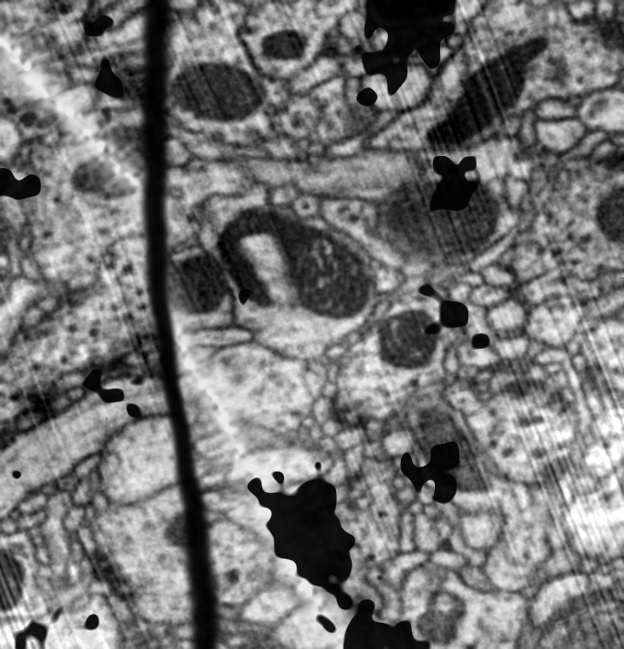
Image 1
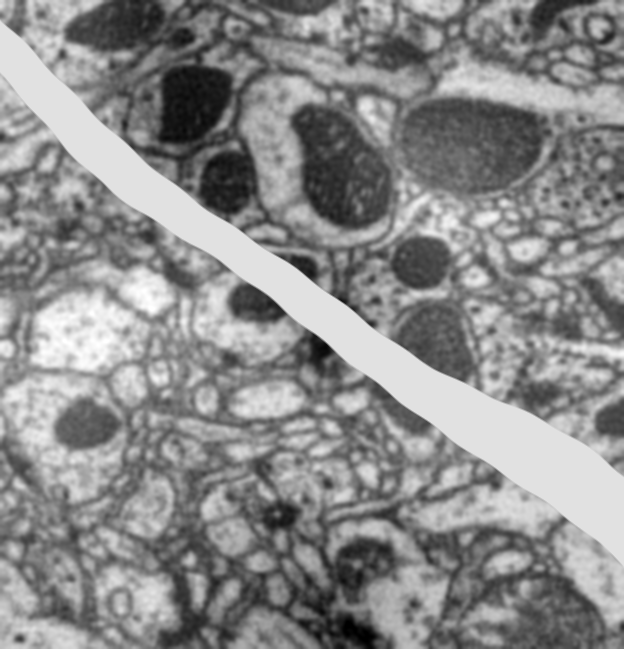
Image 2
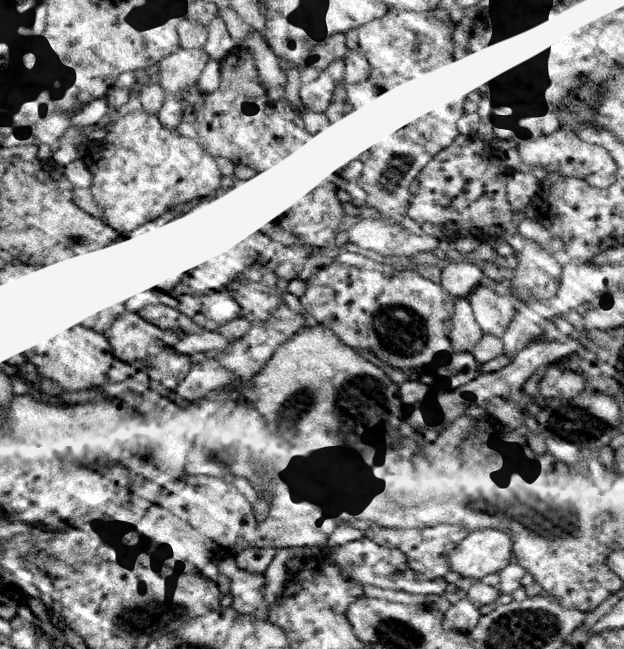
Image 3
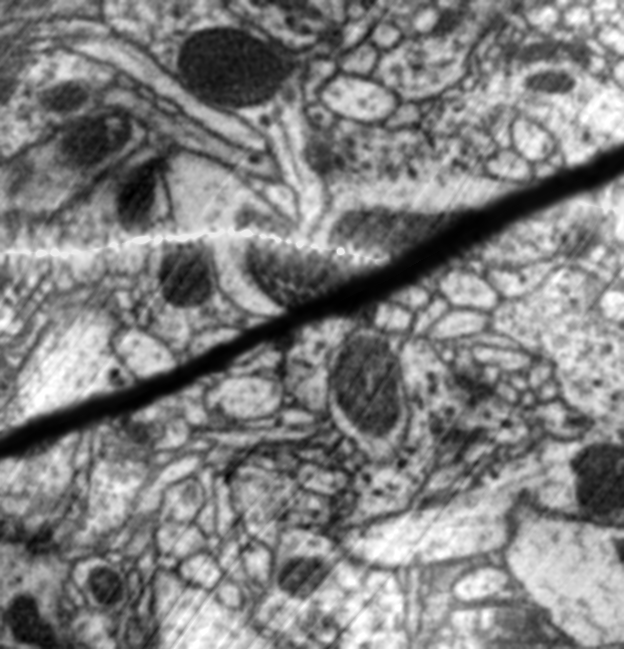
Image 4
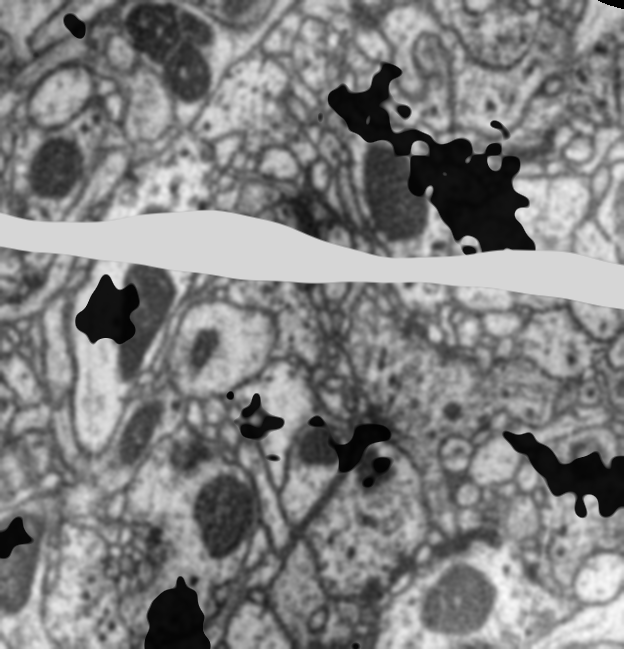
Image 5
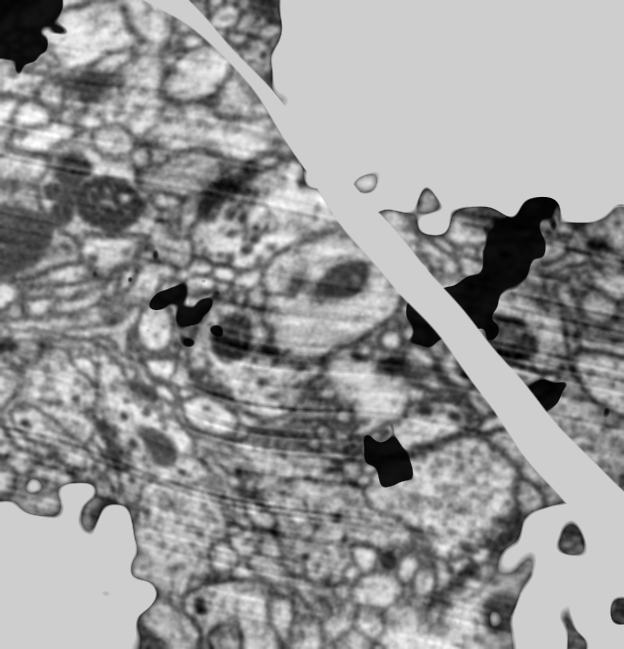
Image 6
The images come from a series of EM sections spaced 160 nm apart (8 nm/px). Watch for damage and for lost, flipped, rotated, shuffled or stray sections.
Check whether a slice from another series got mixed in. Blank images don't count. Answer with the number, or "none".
none

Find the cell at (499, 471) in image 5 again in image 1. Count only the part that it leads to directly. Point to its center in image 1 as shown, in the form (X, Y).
(308, 631)

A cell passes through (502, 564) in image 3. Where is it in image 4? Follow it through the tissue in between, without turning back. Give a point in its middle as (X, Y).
(354, 98)

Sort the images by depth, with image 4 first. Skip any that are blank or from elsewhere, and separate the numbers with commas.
4, 2, 1, 3, 6, 5

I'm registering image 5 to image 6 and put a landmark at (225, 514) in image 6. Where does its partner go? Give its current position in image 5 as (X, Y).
(439, 316)

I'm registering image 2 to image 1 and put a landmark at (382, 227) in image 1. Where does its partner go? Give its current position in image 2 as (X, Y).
(419, 143)

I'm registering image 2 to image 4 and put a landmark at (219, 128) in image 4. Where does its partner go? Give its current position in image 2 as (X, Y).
(283, 36)

